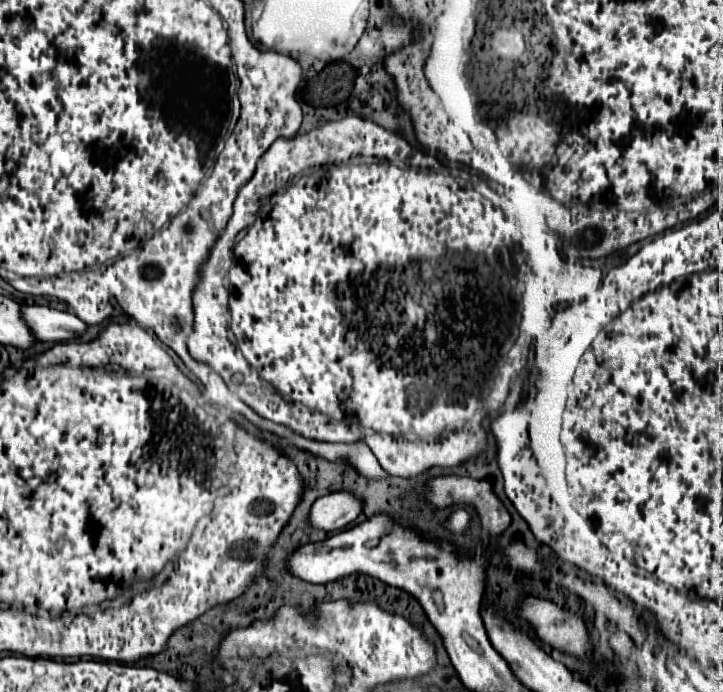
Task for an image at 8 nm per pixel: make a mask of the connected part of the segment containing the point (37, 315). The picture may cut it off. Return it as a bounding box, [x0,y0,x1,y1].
[22,305,88,341]

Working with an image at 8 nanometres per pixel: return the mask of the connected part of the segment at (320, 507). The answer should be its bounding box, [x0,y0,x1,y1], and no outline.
[310,491,362,531]

